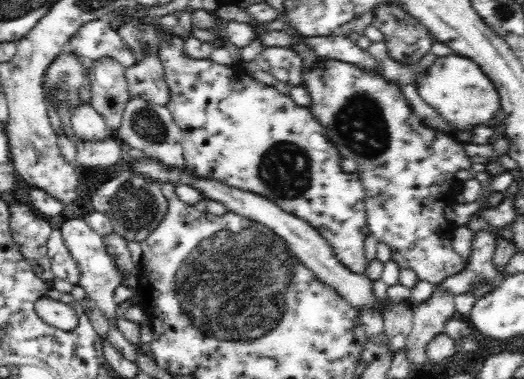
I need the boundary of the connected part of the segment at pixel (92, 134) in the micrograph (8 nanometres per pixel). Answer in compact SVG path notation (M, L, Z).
M89 102L74 107L67 122L79 139L84 141L103 141L111 137L112 130Z

